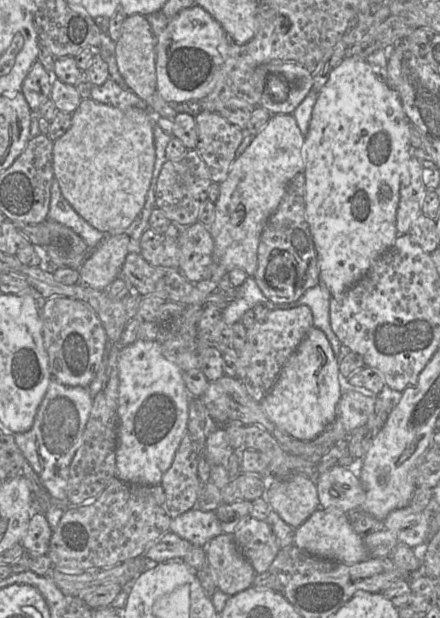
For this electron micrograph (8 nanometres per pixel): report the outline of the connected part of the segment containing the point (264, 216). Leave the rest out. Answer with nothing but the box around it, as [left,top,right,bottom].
[179,114,304,348]

